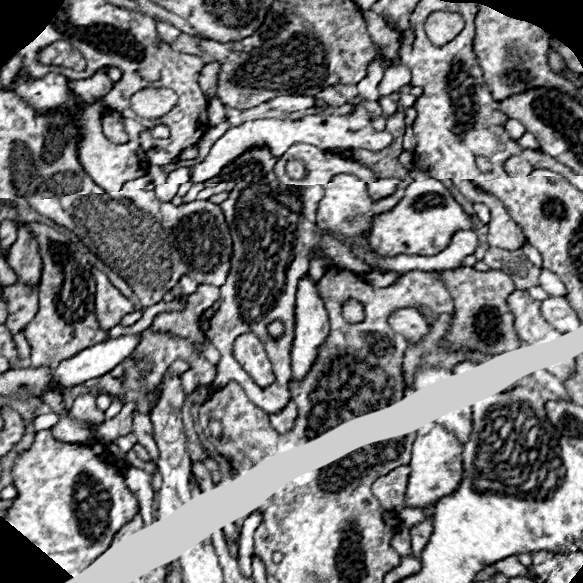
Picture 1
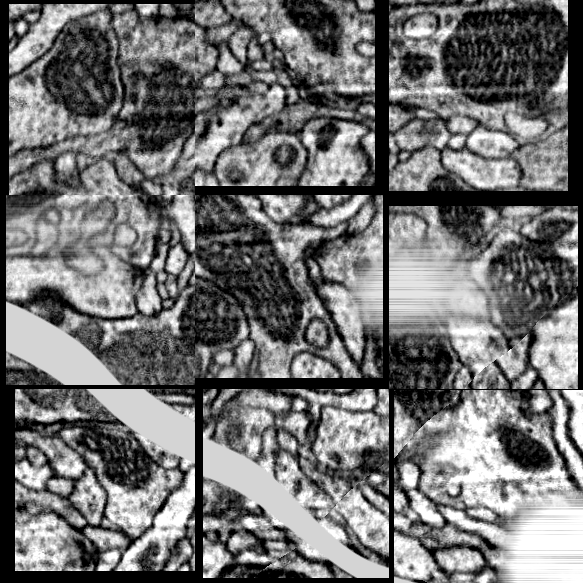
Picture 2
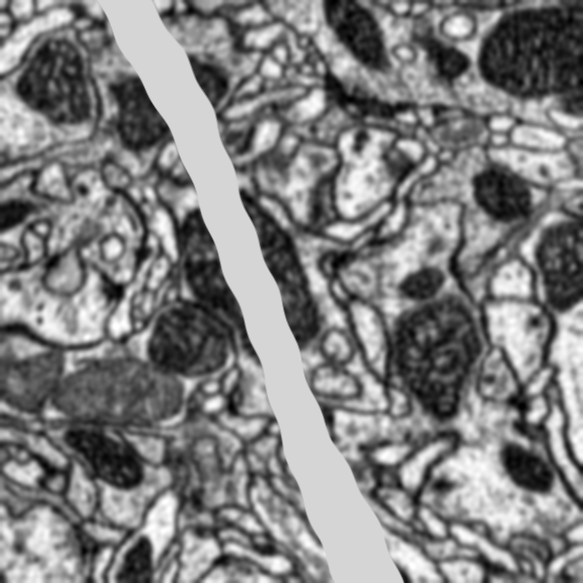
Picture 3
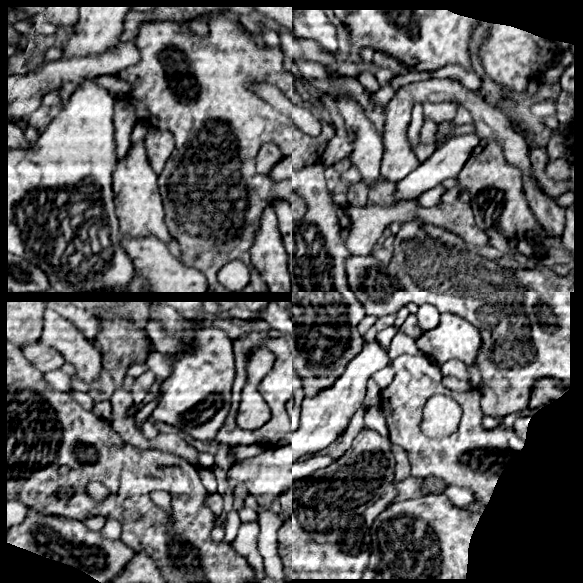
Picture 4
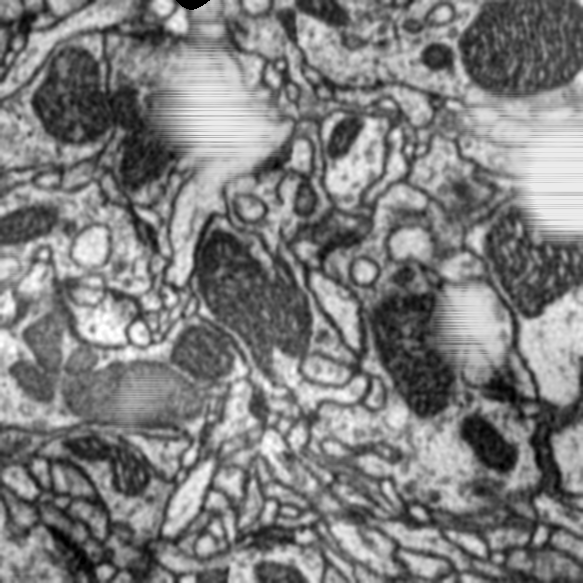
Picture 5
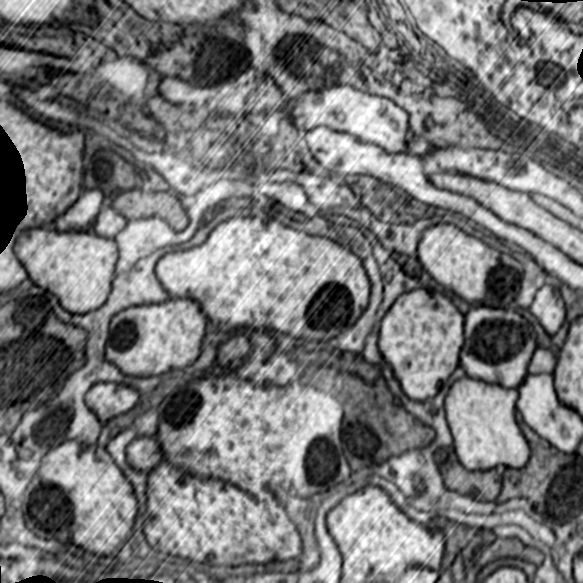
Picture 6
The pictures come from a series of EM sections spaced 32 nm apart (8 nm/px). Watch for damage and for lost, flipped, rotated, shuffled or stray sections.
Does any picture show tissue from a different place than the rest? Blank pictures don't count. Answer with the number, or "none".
6

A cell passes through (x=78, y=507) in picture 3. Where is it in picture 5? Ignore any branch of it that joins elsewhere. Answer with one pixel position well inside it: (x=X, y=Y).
(x=93, y=513)

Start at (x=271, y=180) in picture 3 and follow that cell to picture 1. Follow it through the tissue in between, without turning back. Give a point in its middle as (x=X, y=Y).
(x=347, y=208)

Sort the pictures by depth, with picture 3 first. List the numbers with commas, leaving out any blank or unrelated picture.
3, 2, 1, 5, 4

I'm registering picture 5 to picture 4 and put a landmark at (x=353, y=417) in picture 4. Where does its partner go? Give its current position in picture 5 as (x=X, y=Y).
(x=173, y=215)

